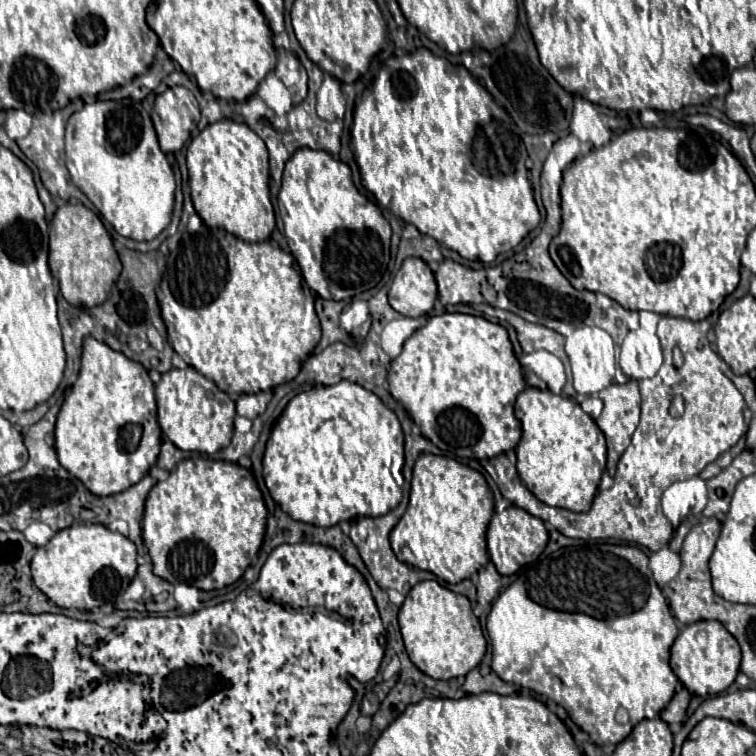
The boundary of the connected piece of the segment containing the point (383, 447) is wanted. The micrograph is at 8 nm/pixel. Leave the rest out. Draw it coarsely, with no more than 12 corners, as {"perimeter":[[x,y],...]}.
{"perimeter":[[357,383],[287,403],[271,497],[333,527],[395,509],[404,437]]}

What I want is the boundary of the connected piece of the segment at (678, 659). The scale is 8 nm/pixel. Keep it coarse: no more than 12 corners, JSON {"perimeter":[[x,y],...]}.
{"perimeter":[[719,621],[685,627],[671,669],[693,695],[725,691],[739,643]]}

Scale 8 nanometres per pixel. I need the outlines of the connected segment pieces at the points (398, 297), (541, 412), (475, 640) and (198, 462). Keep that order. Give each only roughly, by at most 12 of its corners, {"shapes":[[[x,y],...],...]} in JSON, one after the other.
{"shapes":[[[405,259],[389,289],[405,317],[433,309],[437,283],[427,263]],[[527,387],[517,473],[551,507],[587,511],[605,436],[581,405]],[[421,581],[399,609],[409,659],[467,675],[487,649],[469,599]],[[195,457],[153,485],[153,573],[235,583],[265,535],[253,473]]]}

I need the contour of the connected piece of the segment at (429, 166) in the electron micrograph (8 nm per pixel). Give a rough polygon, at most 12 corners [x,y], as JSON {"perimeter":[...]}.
{"perimeter":[[427,49],[355,107],[361,185],[463,259],[539,225],[511,117]]}

